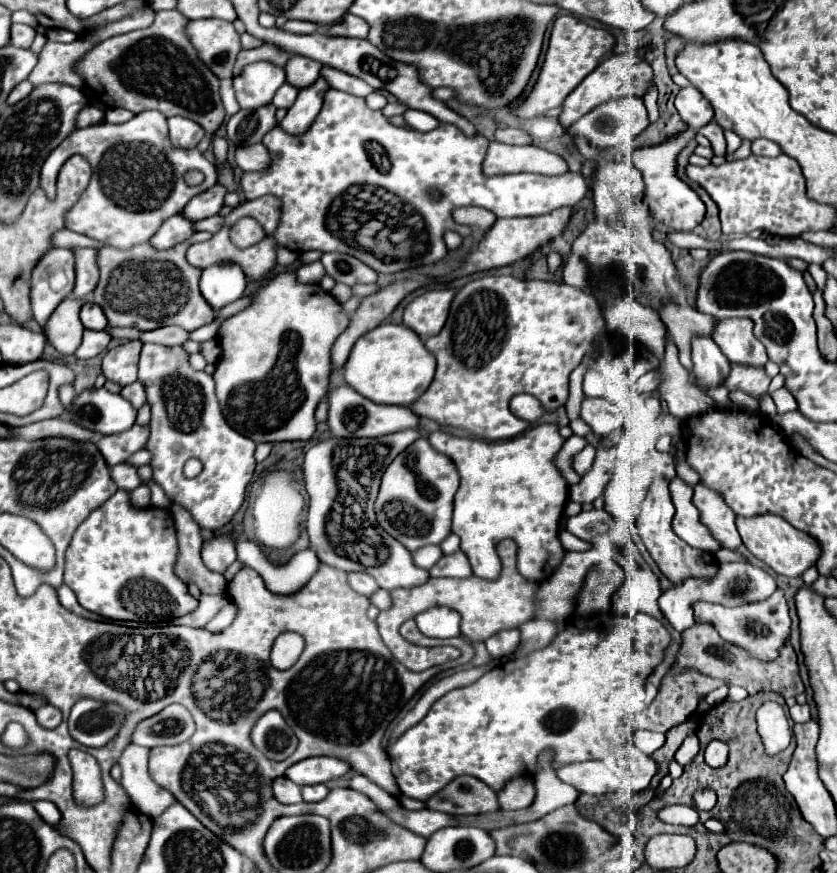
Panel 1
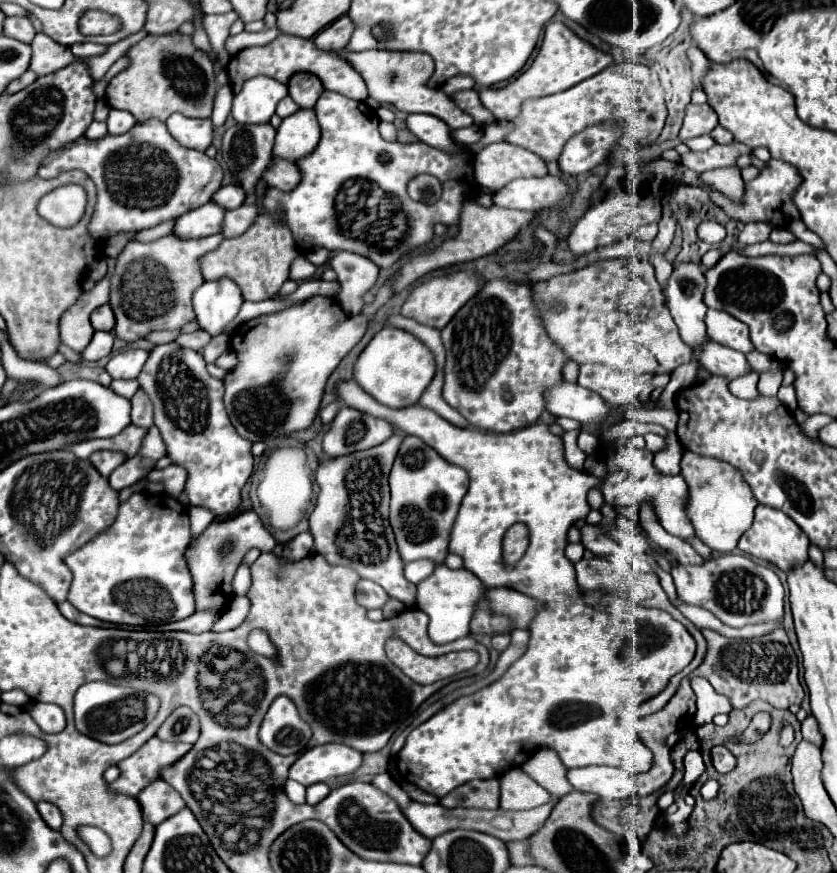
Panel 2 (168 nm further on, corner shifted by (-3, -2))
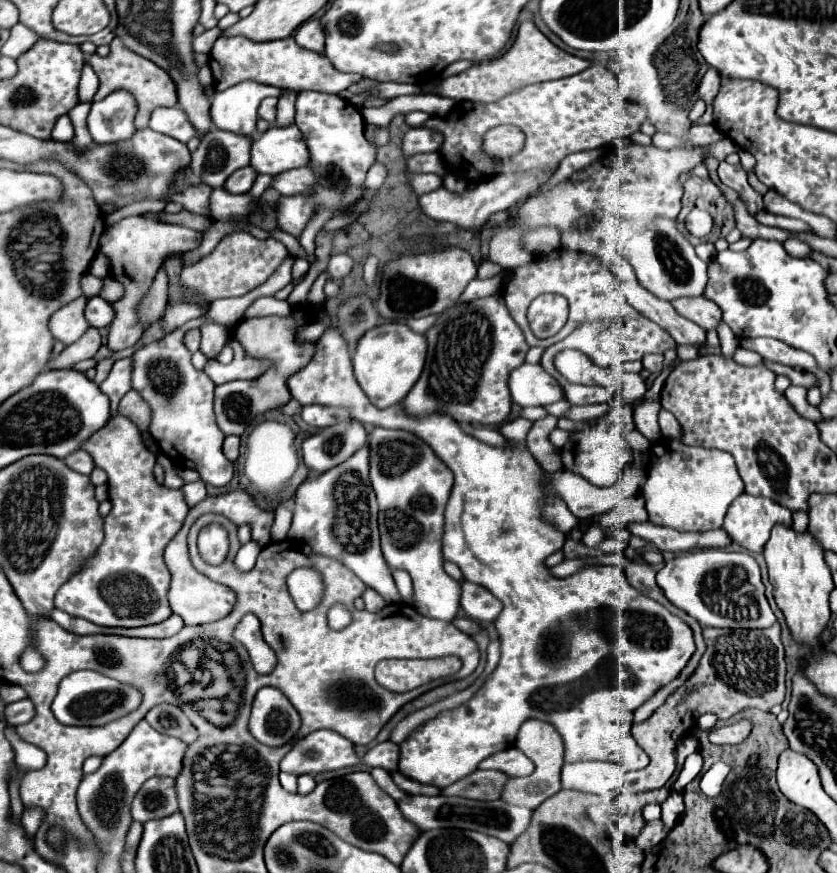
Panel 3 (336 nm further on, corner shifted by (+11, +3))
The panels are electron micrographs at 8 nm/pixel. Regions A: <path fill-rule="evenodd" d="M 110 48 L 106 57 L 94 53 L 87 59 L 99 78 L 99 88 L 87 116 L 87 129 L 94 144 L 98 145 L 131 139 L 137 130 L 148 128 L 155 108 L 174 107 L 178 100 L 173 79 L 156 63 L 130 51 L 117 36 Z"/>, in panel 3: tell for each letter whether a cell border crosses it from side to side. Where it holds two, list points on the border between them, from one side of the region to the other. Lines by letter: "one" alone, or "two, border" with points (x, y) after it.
A: two, border (93, 101), (103, 98), (113, 90), (128, 90), (137, 103), (133, 120), (137, 129)

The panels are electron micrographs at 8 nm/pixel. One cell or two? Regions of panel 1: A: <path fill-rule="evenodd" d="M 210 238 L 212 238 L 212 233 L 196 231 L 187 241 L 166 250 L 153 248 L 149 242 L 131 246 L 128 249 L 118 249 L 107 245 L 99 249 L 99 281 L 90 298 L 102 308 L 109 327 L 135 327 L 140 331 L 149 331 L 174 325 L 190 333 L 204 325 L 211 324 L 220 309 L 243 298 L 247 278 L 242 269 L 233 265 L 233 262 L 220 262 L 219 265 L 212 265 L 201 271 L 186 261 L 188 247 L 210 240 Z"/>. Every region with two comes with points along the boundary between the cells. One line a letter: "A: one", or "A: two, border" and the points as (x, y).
A: two, border (201, 271), (198, 280), (199, 294), (215, 313)

